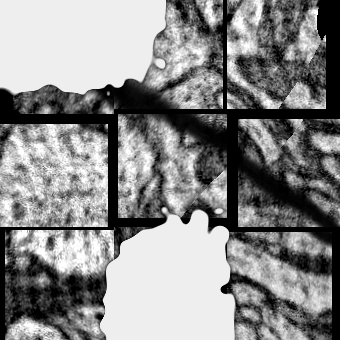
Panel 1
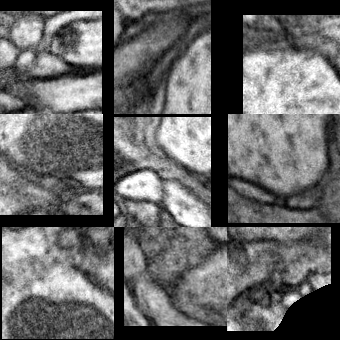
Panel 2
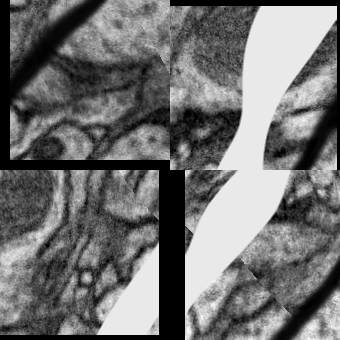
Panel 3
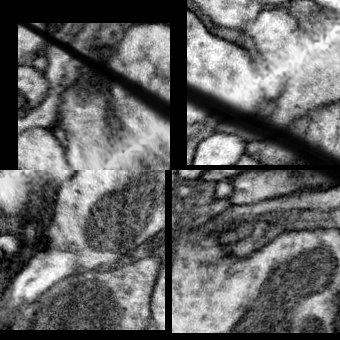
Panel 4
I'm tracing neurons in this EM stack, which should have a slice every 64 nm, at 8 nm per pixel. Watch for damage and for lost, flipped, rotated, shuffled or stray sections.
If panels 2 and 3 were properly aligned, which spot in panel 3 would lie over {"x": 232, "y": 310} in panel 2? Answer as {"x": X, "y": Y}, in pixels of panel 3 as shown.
{"x": 191, "y": 186}

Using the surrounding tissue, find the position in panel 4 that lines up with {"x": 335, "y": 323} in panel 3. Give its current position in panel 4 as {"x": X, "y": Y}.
{"x": 214, "y": 61}

